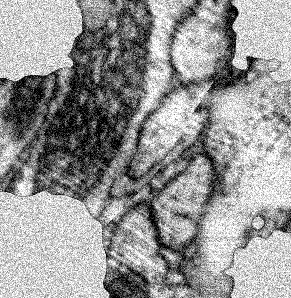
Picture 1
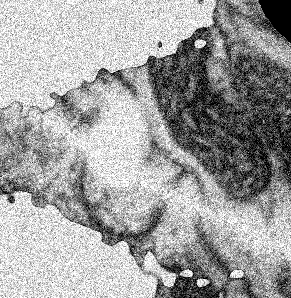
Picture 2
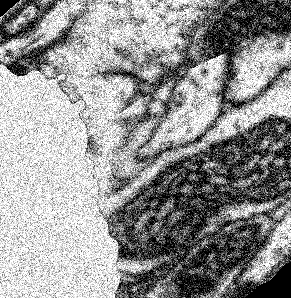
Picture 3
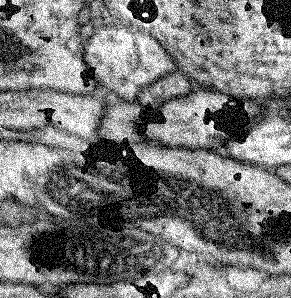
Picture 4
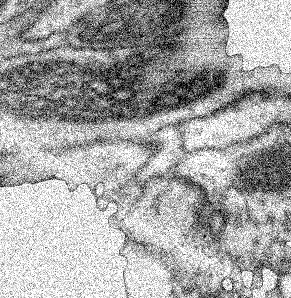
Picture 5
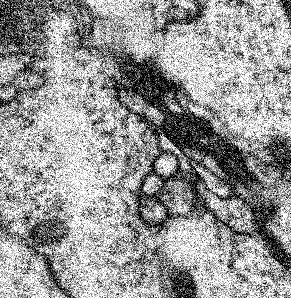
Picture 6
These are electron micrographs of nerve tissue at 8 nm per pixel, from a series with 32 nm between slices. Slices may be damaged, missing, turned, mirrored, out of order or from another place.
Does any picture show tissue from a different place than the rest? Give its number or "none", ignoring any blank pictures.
6

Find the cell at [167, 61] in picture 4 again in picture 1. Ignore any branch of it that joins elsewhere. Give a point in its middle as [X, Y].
[176, 211]

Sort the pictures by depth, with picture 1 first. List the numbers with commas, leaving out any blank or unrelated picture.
1, 3, 5, 2, 4

